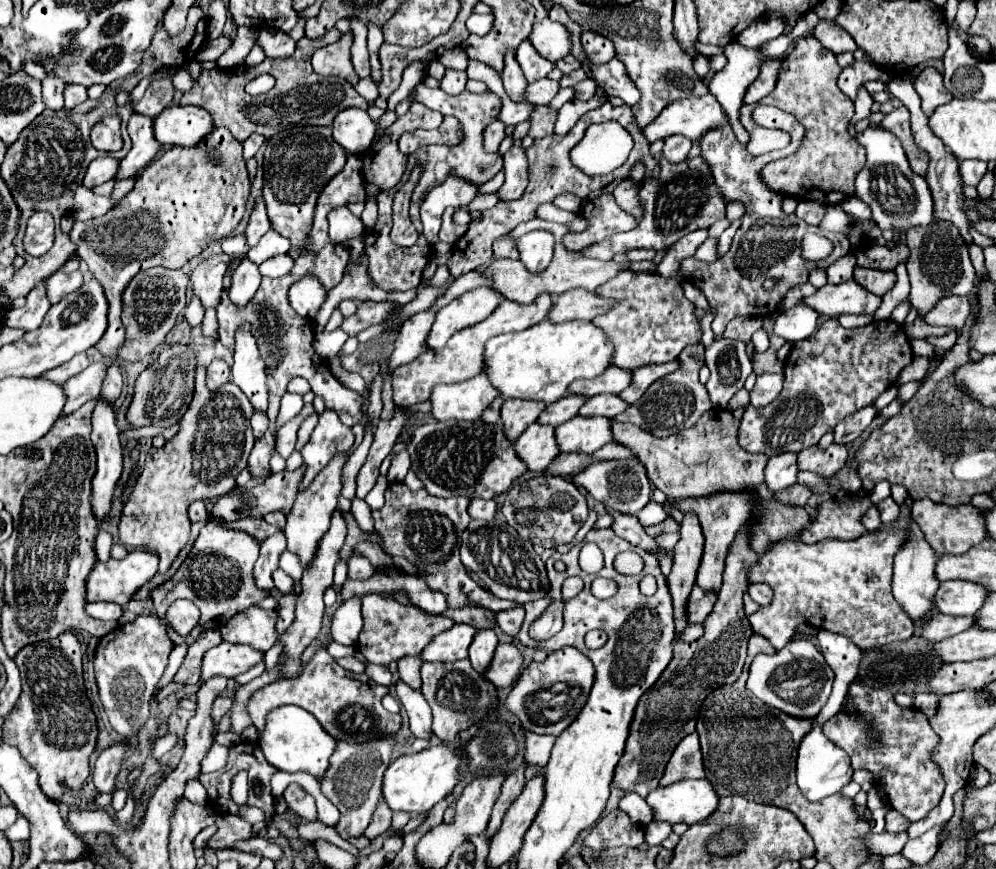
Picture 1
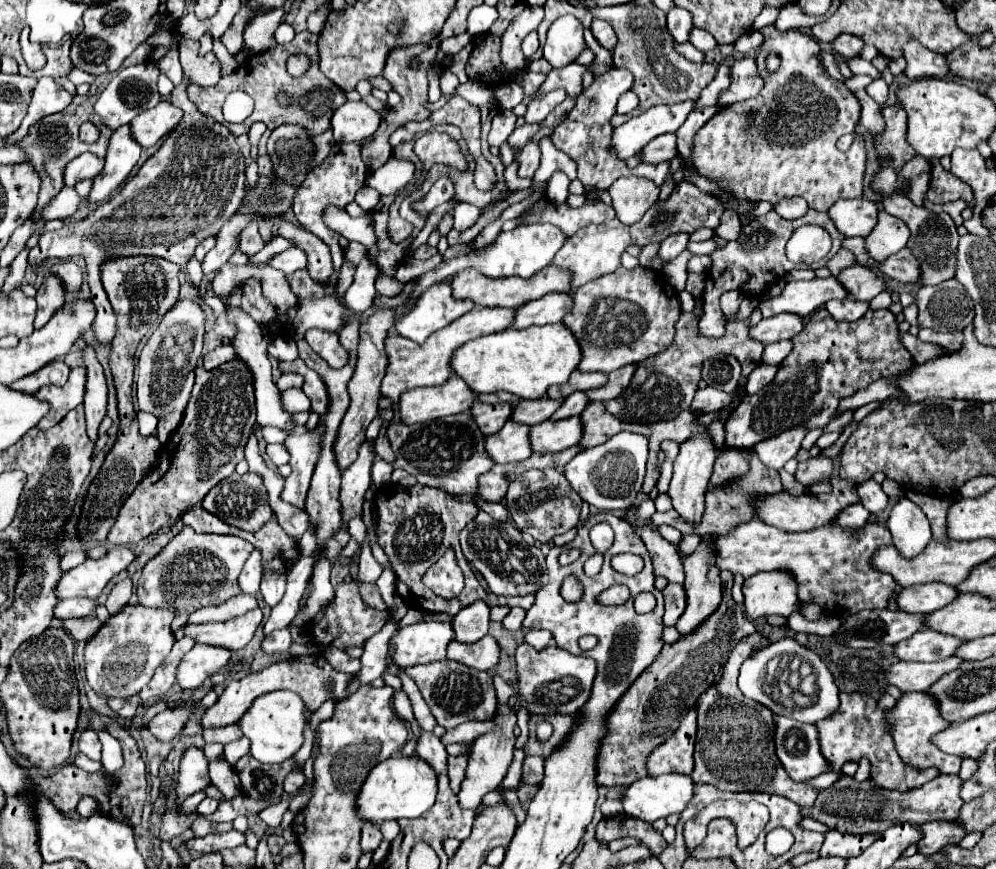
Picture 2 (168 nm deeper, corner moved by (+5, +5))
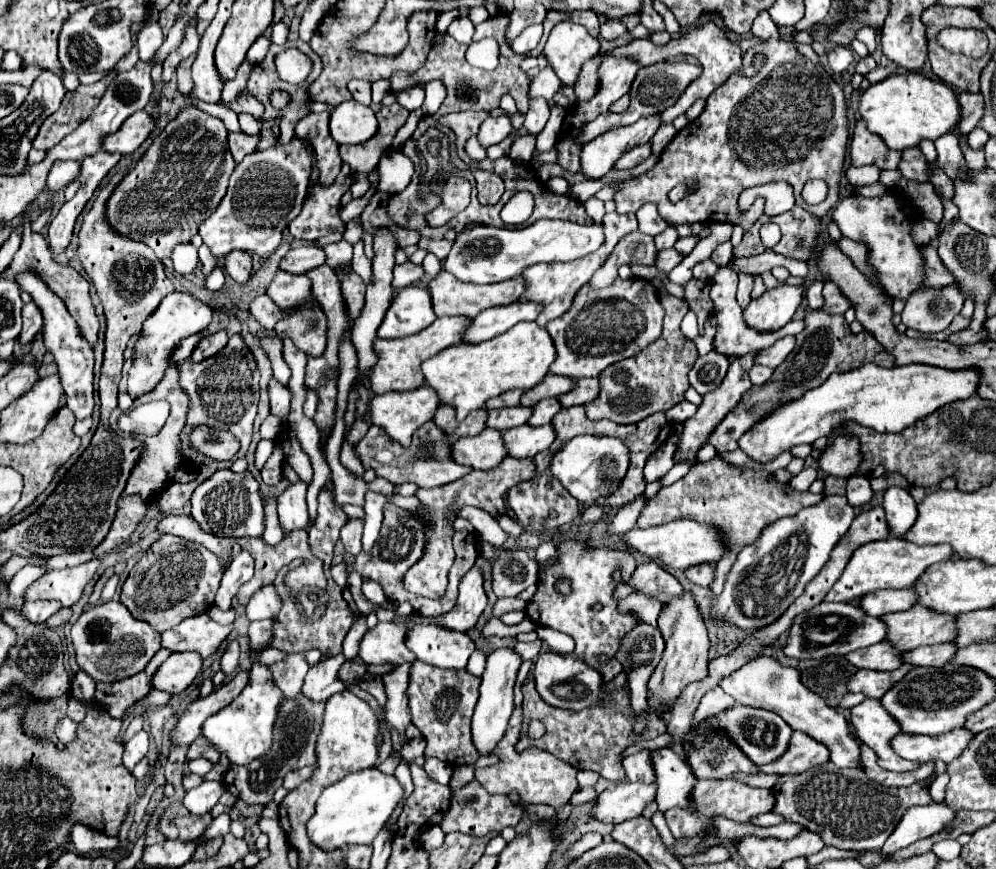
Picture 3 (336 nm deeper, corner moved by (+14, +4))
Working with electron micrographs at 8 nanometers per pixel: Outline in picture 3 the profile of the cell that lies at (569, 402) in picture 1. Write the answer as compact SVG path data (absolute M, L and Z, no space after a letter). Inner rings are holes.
M499 408L499 410L487 410L487 426L495 430L509 430L515 426L521 426L529 420L531 408Z

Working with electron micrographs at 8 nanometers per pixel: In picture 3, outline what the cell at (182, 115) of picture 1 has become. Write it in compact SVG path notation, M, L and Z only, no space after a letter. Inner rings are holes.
M135 112L121 124L121 128L103 138L101 146L105 152L119 152L119 154L133 154L155 128L155 118L147 112Z

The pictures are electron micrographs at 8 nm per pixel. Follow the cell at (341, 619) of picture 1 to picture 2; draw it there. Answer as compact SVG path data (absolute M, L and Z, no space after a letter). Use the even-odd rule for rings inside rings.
M366 533L364 541L362 541L362 549L360 549L360 563L358 563L358 581L362 583L374 583L382 573L382 567L378 565L378 561L372 555L370 549L370 535Z

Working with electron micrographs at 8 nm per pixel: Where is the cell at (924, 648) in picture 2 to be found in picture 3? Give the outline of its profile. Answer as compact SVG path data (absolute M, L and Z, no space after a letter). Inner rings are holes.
M879 642L867 648L861 648L857 652L849 652L845 660L853 664L855 668L865 668L865 670L893 670L901 666L901 660L897 660L901 652L893 652L889 644Z

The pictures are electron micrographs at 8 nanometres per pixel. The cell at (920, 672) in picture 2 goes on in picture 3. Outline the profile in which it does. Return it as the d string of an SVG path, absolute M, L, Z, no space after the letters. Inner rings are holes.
M899 666L897 670L891 672L865 672L857 670L849 682L847 682L847 692L863 692L867 698L881 698L905 672L909 672L913 666Z

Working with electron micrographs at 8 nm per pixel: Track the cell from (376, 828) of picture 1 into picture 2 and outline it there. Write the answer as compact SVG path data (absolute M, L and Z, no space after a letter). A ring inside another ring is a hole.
M366 821L366 823L362 825L362 841L360 841L362 851L374 851L374 849L378 849L380 841L382 841L380 827L374 825L372 821Z

